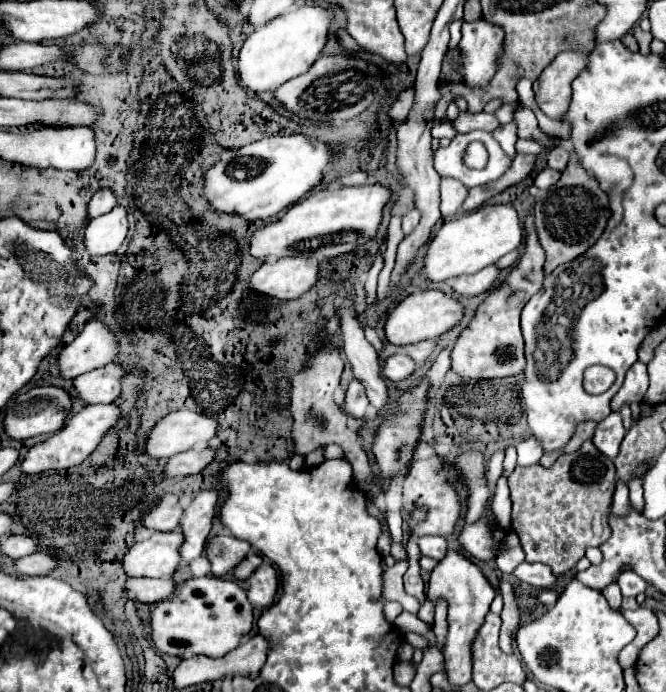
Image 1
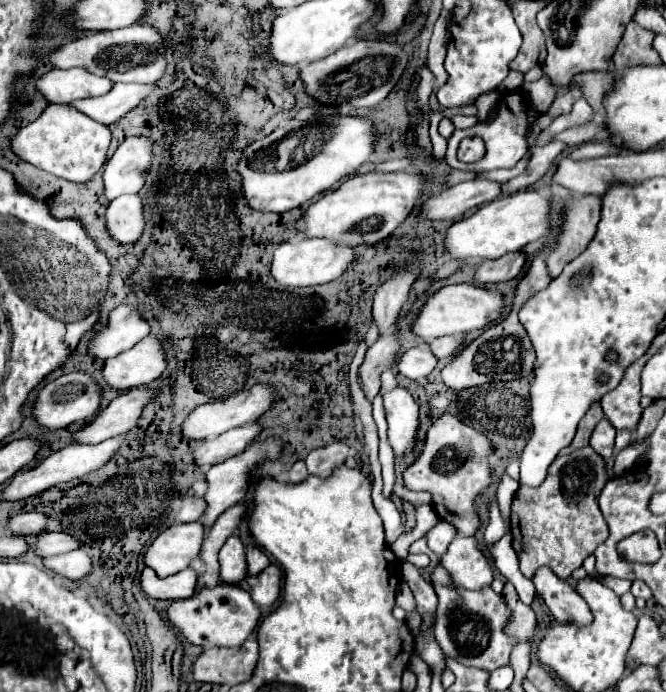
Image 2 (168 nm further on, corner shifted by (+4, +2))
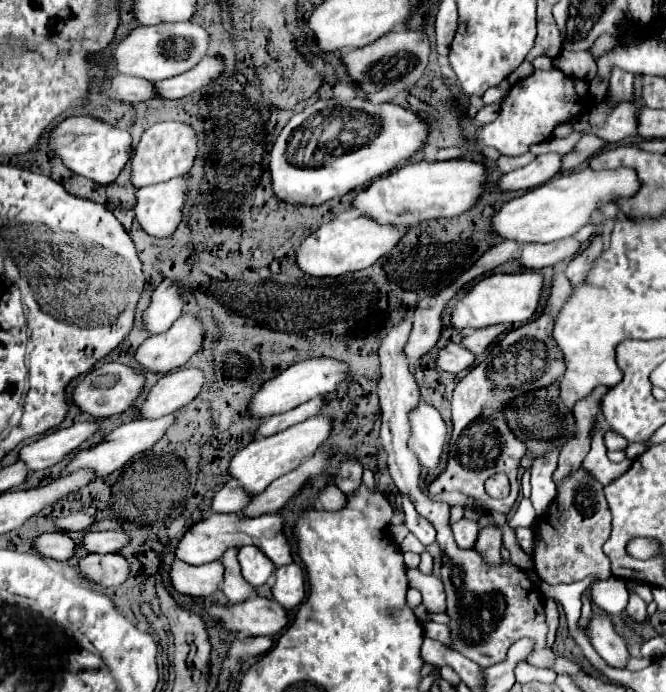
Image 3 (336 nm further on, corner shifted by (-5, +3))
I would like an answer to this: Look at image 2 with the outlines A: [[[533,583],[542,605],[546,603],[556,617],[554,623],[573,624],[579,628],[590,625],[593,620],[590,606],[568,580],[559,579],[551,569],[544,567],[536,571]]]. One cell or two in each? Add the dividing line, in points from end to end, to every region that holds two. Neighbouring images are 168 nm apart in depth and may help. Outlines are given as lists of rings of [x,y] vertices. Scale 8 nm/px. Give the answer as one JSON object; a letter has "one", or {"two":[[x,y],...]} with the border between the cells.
{"A":"one"}

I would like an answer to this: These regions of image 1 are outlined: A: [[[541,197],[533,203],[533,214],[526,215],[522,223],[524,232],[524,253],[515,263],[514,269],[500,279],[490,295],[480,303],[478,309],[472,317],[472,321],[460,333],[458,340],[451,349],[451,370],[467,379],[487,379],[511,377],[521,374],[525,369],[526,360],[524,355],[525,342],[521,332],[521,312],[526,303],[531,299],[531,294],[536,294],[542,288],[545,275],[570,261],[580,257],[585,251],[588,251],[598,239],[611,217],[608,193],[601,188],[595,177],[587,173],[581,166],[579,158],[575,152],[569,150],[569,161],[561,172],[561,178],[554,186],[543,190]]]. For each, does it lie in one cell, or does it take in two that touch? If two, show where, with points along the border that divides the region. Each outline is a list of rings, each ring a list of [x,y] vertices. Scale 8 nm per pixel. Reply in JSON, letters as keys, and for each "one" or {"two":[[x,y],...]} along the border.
{"A":{"two":[[533,214],[536,236],[544,252],[542,269],[545,274]]}}

